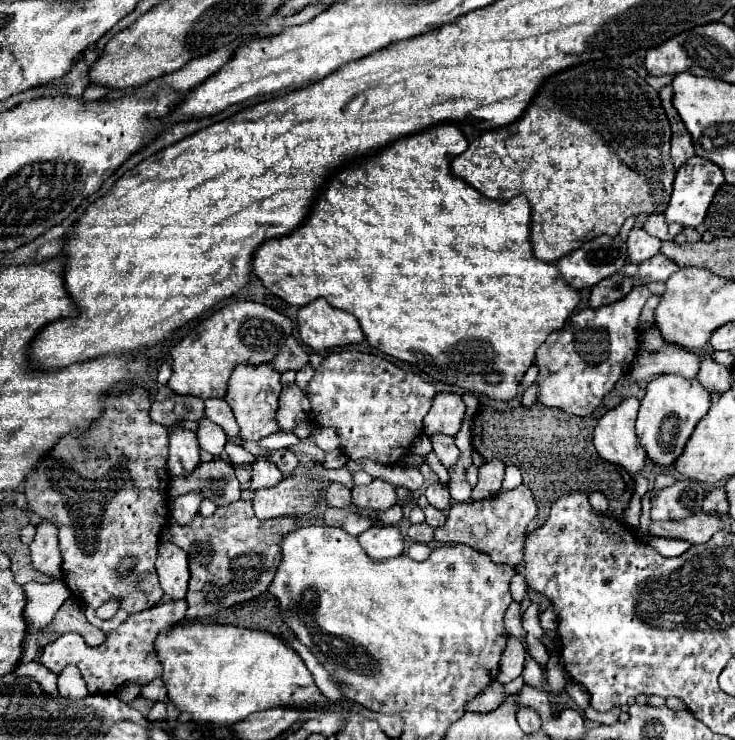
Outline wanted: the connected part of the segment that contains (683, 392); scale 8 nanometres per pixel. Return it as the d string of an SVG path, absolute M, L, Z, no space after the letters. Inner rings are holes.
M658 375L646 385L646 395L640 403L640 413L636 421L636 433L648 457L656 465L670 467L676 461L696 423L708 413L710 401L712 397L698 383L698 379L686 379L680 375Z

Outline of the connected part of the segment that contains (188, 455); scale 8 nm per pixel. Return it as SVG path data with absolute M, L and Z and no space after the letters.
M176 423L168 433L170 439L170 457L168 471L170 475L188 475L200 463L200 447L196 433Z

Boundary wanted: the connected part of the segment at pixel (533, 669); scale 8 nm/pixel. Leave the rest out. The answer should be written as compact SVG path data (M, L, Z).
M526 657L524 671L522 671L522 679L524 679L524 683L526 683L526 685L536 687L536 689L542 689L544 681L546 681L542 667L540 667L532 657Z

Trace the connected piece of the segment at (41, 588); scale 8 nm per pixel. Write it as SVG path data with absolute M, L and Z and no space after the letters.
M62 579L50 583L26 583L24 593L28 599L28 621L32 621L36 631L46 629L54 619L54 613L70 597Z

